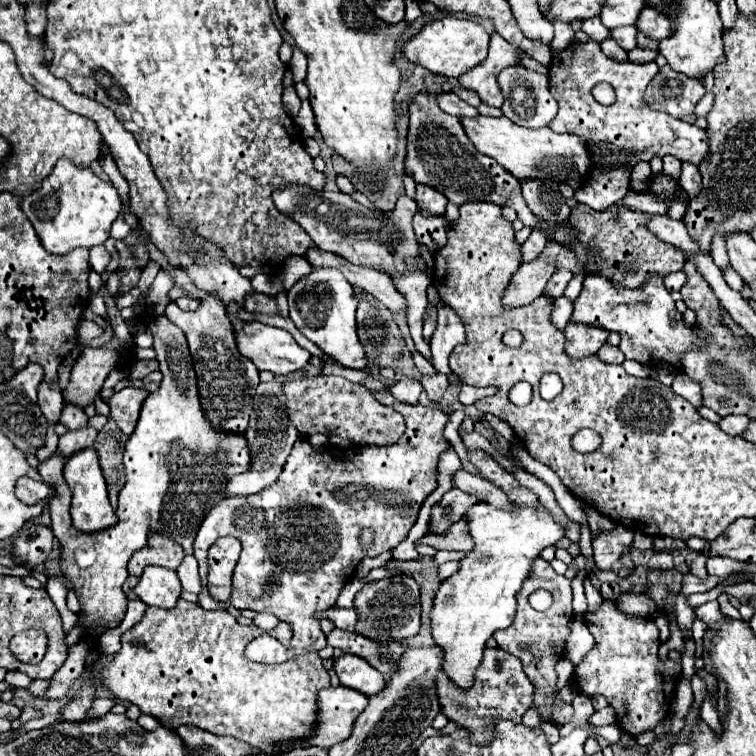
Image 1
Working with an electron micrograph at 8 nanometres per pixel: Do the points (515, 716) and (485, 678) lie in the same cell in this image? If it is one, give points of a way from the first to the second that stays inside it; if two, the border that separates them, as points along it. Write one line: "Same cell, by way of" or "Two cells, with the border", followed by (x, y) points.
Same cell, by way of (511, 714), (510, 691)

